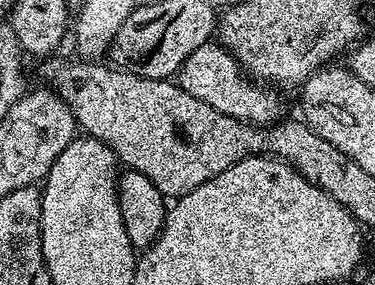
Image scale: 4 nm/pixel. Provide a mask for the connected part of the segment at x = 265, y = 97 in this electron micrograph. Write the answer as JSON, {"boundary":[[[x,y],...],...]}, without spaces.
{"boundary":[[[218,41],[206,42],[197,52],[193,52],[183,61],[183,67],[177,75],[177,85],[189,96],[197,96],[197,100],[205,100],[209,108],[217,112],[225,112],[225,116],[233,116],[242,122],[252,124],[270,124],[280,117],[279,98],[274,89],[250,82],[248,75],[241,69],[241,63],[226,46]]]}

